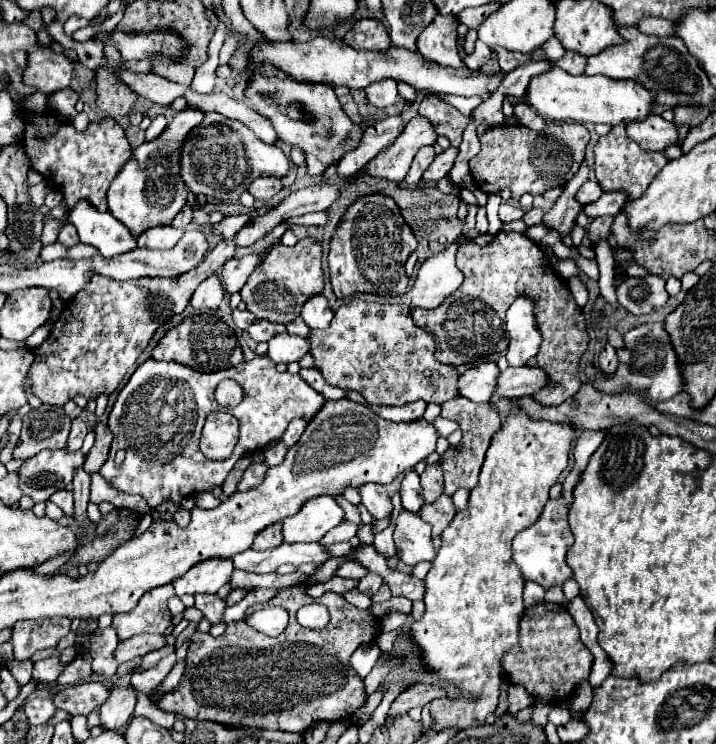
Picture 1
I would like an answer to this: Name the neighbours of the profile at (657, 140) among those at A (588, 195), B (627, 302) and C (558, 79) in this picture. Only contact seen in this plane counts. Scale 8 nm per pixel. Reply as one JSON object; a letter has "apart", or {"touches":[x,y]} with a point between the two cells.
{"A":"apart","B":"apart","C":{"touches":[639,120]}}

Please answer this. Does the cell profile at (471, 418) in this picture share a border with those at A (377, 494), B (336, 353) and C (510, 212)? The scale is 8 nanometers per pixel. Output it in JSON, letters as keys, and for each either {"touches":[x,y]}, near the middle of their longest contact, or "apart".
{"A":"apart","B":{"touches":[449,399]},"C":"apart"}

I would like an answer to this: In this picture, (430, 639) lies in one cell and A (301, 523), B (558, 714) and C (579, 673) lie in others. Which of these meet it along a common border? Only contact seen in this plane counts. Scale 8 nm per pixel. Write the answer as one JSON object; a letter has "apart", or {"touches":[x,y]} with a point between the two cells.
{"A":"apart","B":"apart","C":{"touches":[512,646]}}

